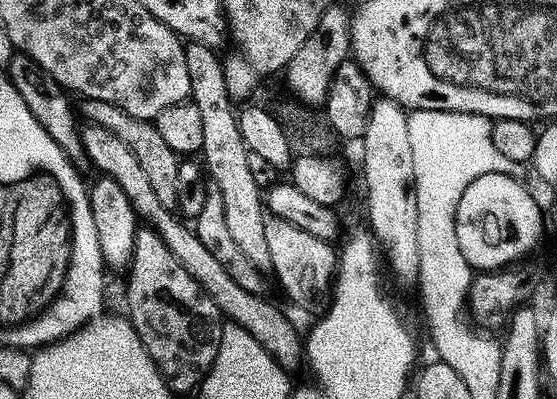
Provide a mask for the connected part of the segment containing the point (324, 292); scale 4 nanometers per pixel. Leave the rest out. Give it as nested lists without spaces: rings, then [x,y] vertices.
[[[276,218],[269,220],[267,243],[271,249],[272,273],[277,276],[282,290],[299,307],[320,313],[330,303],[337,279],[338,249],[330,241],[315,238],[315,234],[307,234],[307,230],[299,230],[299,226],[291,226],[291,222]]]

